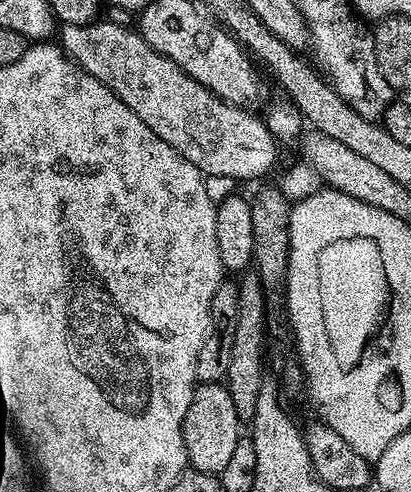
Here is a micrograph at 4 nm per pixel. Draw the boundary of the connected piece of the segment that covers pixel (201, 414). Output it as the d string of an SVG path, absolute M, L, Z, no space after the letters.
M199 384L195 388L192 403L188 407L188 415L184 415L182 428L189 468L221 475L230 456L234 454L240 436L238 428L240 428L240 422L236 415L236 407L232 404L232 395L228 395L225 384Z

